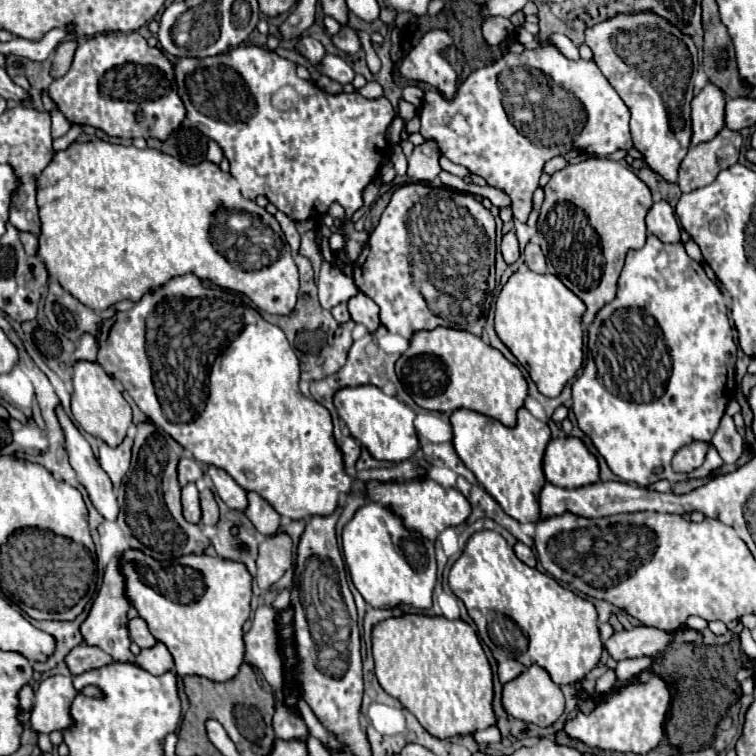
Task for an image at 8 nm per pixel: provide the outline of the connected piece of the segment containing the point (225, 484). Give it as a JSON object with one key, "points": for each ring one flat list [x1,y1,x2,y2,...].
{"points":[[209,465,207,467,207,475,213,481,215,493,221,497,221,501,231,507,231,509,239,509,243,511,247,507,247,491,243,487,239,487,231,475,223,473,223,469]]}

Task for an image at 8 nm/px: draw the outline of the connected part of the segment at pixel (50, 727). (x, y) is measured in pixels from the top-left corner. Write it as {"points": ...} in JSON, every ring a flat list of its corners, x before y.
{"points":[[53,675,41,681,31,709,31,727,41,733,63,731,71,725,69,707,75,697,73,677,69,675]]}

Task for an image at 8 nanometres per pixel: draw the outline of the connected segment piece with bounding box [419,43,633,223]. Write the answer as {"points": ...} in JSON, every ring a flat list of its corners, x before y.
{"points":[[551,43,523,51,521,55,503,55,495,63,473,71,459,85,453,101,447,101,437,89,425,91,419,119,419,133,425,139,435,139,441,145,441,153,449,161,467,167,473,175,483,177,489,187,501,189,511,197,513,217,521,223,525,223,531,213,531,197,539,187,543,165,551,157,565,155,571,149,581,149,583,153,597,157,607,157,619,149,633,149,629,109,603,77,599,67,593,61,567,59]]}

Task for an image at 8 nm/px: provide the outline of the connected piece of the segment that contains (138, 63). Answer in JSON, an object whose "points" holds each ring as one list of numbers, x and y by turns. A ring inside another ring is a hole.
{"points":[[97,33,89,39,85,39,77,51,71,69,61,77,55,79,49,89,49,97,57,105,57,109,71,121,79,125,93,125,97,129,103,129,109,135,117,137,155,137,159,141,169,139,169,135,183,123,187,111,185,105,177,93,177,81,175,81,175,67,167,59,167,55,159,47,149,47,147,41,139,33],[141,109,145,119,141,123,135,121,135,111]]}

